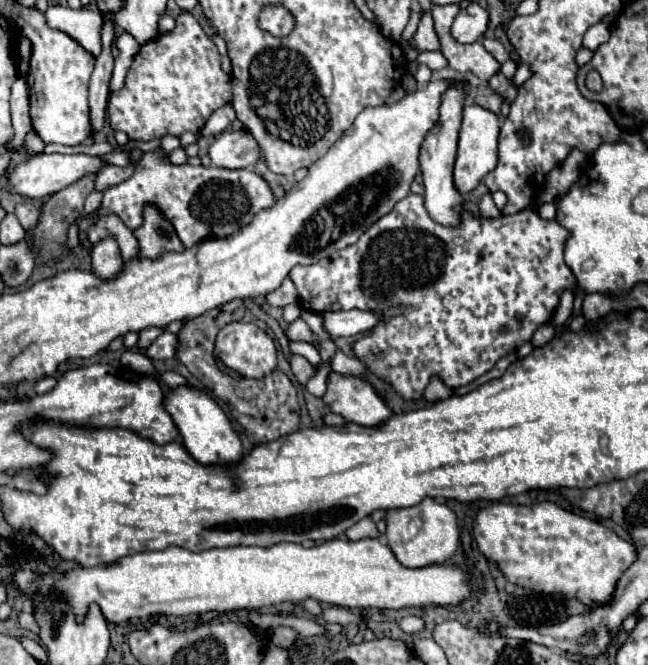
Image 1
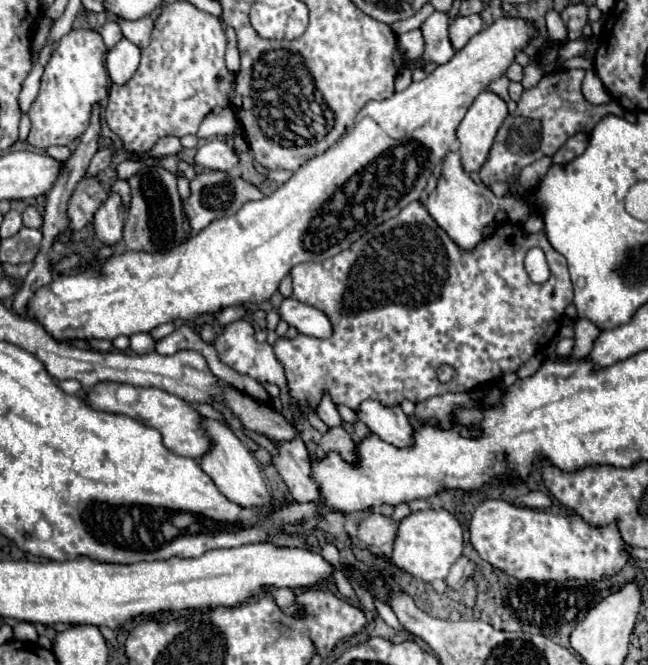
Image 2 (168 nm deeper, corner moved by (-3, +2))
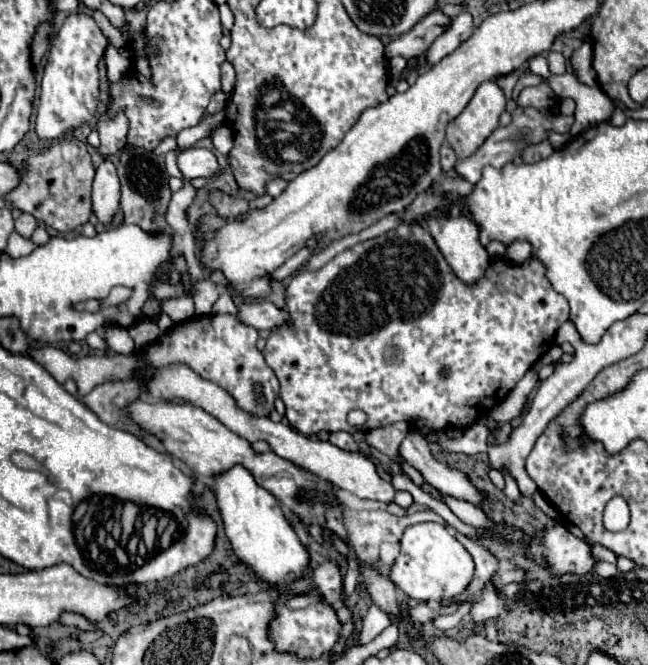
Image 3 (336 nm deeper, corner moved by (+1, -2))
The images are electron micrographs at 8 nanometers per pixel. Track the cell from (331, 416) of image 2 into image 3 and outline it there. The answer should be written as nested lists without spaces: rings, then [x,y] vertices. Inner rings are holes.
[[[334,431],[334,433],[330,433],[330,443],[336,445],[336,447],[340,447],[340,449],[346,449],[346,451],[358,451],[360,449],[356,445],[356,441],[352,439],[352,435],[346,433],[346,431]]]

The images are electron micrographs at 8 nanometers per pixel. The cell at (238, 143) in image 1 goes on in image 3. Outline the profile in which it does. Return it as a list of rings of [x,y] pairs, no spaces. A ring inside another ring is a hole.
[[[194,147],[178,155],[178,167],[184,179],[194,179],[194,177],[210,179],[218,171],[218,159],[210,149]]]

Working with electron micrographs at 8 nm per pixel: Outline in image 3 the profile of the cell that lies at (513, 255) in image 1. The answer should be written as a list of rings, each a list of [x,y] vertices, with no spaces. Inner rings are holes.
[[[402,223],[396,229],[386,231],[384,235],[378,235],[374,239],[362,241],[340,255],[336,255],[330,263],[320,267],[318,271],[300,271],[294,275],[286,287],[286,307],[294,319],[294,327],[281,325],[273,329],[270,337],[266,339],[264,347],[264,359],[276,373],[280,381],[280,399],[286,403],[286,417],[288,423],[298,429],[304,435],[316,435],[318,431],[348,431],[352,433],[354,427],[348,423],[348,413],[354,409],[360,409],[368,415],[368,421],[362,425],[362,431],[370,431],[376,427],[384,427],[388,423],[396,421],[416,421],[424,419],[434,429],[464,429],[484,415],[488,415],[494,405],[500,405],[506,395],[514,389],[514,385],[524,377],[524,373],[554,345],[556,329],[568,321],[568,301],[554,291],[550,281],[546,279],[546,267],[540,263],[540,259],[530,257],[528,265],[512,265],[502,259],[492,259],[484,277],[480,277],[476,283],[464,283],[456,277],[444,255],[440,253],[438,245],[434,243],[430,231],[420,223]],[[440,367],[448,367],[450,375],[446,379],[440,377]]]

